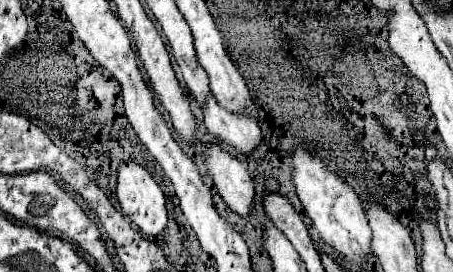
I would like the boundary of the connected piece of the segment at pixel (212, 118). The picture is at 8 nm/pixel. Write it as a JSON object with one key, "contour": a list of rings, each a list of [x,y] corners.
{"contour":[[[214,97],[202,111],[204,125],[214,137],[218,137],[218,143],[234,149],[236,153],[242,153],[246,159],[252,157],[252,153],[260,147],[262,133],[258,123],[252,121],[250,117],[226,113],[226,109],[222,109]]]}

